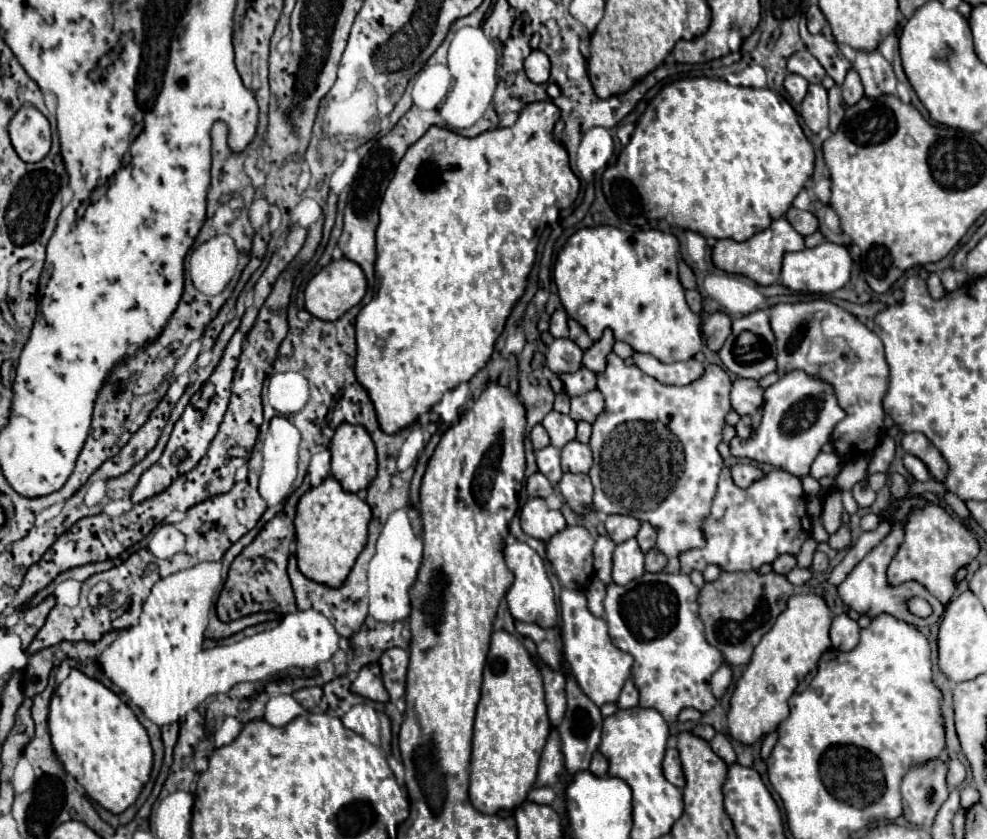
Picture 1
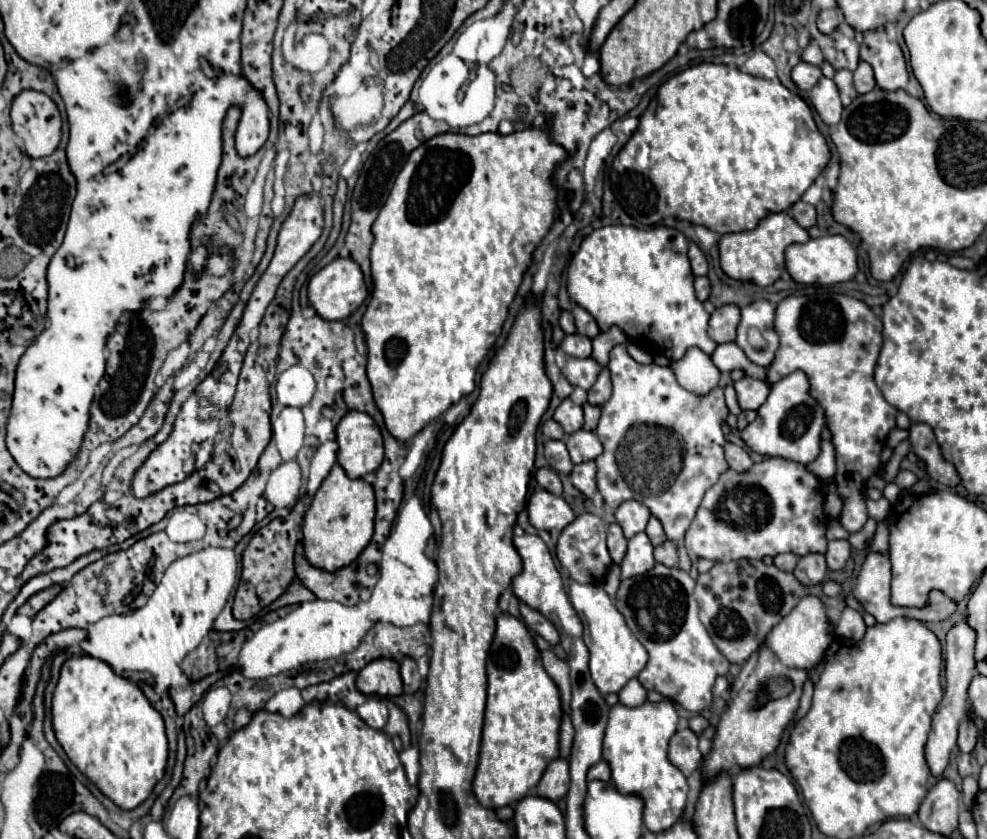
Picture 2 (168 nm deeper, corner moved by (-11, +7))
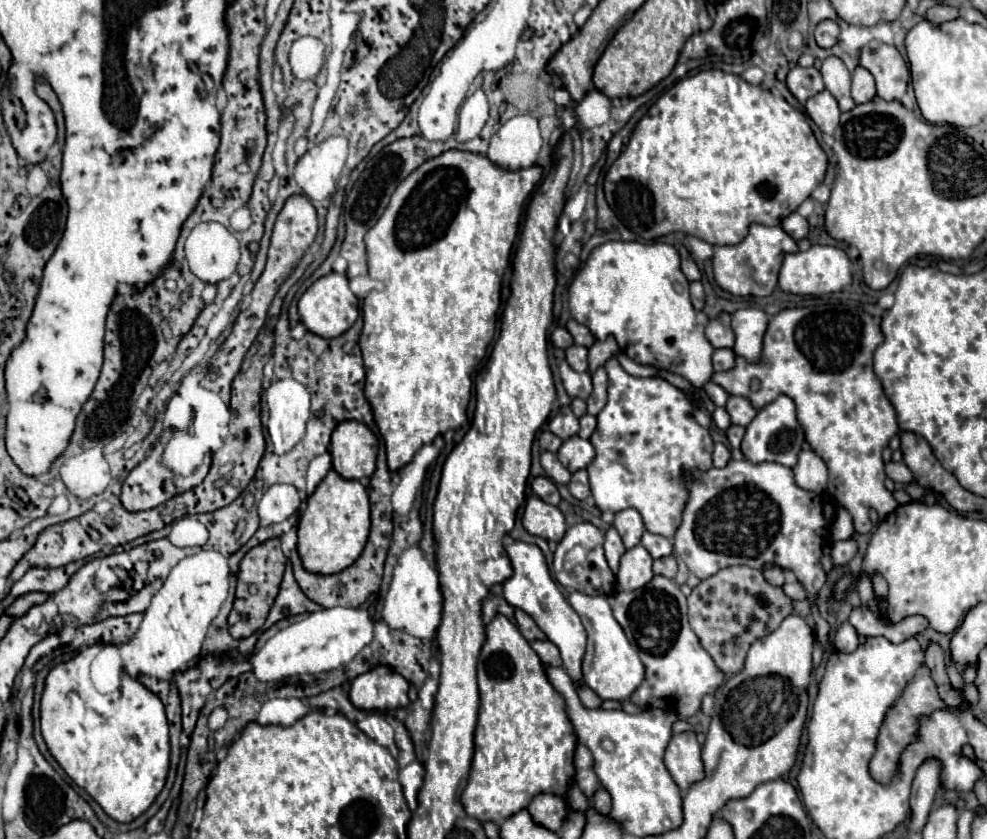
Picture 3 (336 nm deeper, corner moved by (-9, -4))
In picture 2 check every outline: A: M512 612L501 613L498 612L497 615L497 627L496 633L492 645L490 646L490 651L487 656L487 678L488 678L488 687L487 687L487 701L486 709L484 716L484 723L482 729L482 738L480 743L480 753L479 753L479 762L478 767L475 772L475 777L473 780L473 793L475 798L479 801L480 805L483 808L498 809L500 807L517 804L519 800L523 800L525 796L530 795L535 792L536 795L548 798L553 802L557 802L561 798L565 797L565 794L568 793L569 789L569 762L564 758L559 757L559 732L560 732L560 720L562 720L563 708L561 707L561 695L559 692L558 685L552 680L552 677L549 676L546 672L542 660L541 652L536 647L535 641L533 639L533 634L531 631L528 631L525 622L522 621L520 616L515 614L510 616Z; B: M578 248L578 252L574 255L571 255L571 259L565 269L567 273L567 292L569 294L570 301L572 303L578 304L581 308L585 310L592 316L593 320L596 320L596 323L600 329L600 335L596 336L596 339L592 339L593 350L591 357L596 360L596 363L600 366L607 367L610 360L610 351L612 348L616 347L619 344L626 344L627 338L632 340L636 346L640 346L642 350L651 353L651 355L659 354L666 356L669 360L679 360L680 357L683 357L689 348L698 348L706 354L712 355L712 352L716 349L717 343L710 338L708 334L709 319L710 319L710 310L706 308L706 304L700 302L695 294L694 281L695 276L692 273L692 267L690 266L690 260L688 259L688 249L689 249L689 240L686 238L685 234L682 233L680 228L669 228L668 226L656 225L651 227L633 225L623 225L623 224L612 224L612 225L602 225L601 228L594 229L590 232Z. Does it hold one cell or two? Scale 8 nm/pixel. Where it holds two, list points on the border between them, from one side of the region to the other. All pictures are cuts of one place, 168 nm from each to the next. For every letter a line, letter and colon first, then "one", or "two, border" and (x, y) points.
A: two, border (558, 757), (556, 756), (547, 764), (535, 785), (534, 791)
B: two, border (601, 331), (615, 324), (627, 337)

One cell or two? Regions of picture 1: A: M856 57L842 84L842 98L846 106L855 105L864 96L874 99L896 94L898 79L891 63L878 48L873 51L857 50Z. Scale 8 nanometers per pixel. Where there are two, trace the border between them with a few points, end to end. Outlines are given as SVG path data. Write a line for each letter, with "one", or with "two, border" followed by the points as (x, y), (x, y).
A: two, border (852, 69), (857, 73), (865, 95)

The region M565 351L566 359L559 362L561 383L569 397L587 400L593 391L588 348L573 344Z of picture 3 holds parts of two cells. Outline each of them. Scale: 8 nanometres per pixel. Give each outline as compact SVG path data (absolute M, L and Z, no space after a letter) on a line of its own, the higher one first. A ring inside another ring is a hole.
M573 344L565 349L565 361L572 369L579 372L589 372L588 348Z
M565 360L559 362L559 370L561 383L569 397L583 400L590 397L593 391L591 373L574 370Z

